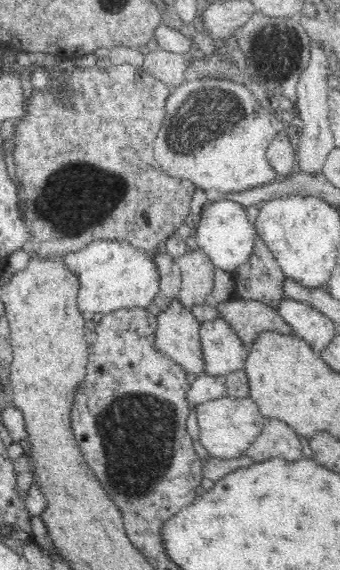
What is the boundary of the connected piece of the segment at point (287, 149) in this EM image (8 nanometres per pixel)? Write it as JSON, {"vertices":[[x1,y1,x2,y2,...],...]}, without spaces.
{"vertices":[[281,120,280,137,276,134,267,148,268,161,278,174,278,178,287,178,292,174,291,168,295,166,295,150,287,135,290,123]]}

